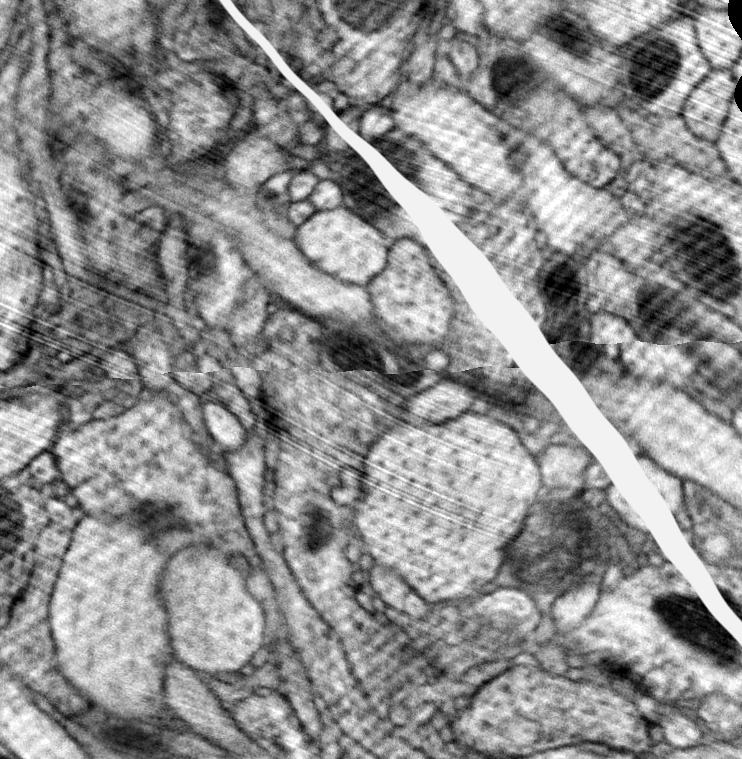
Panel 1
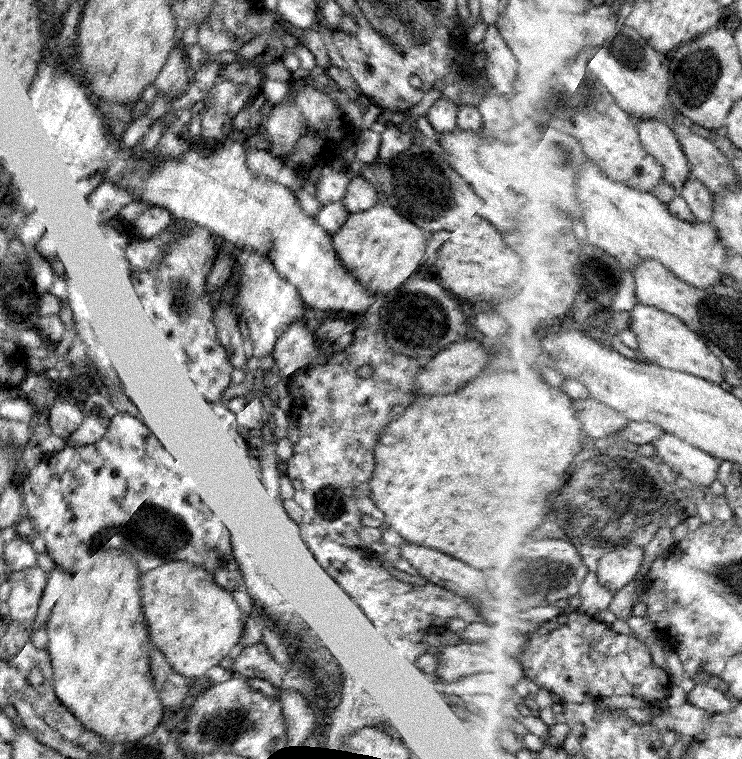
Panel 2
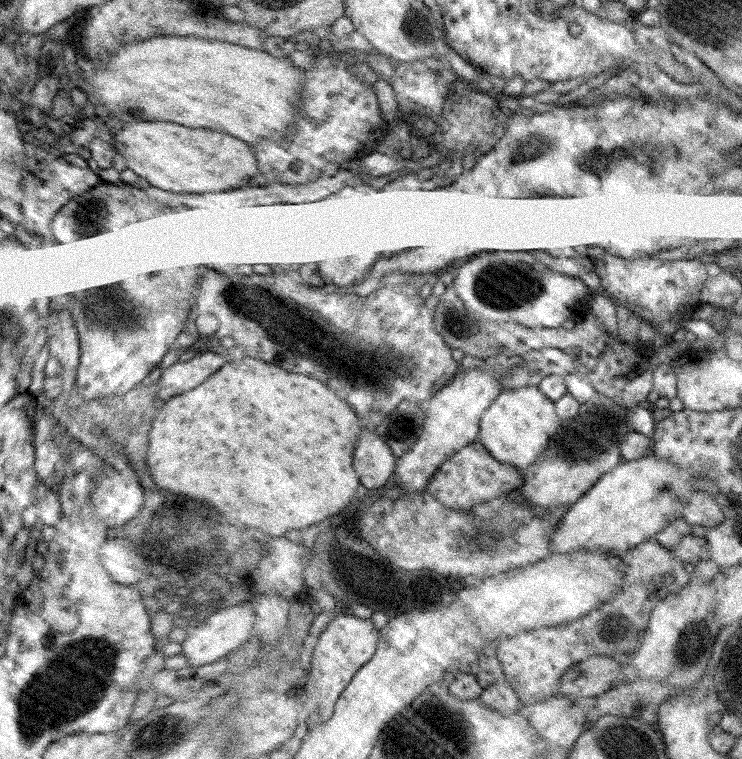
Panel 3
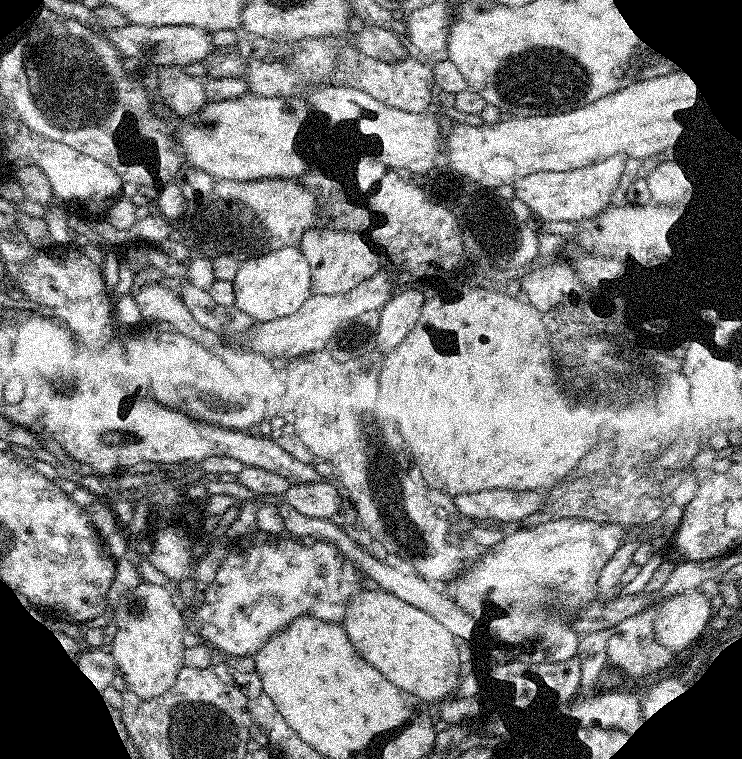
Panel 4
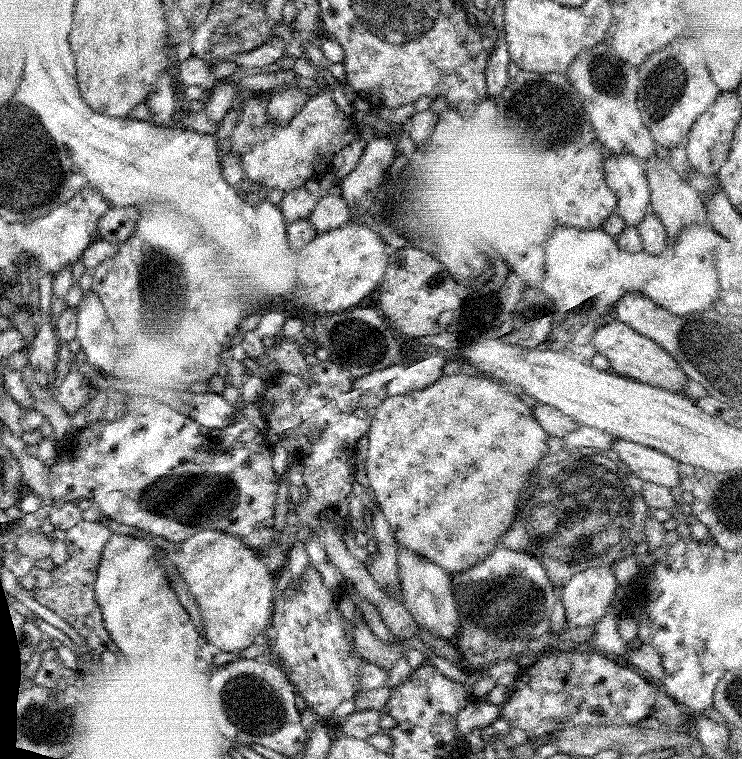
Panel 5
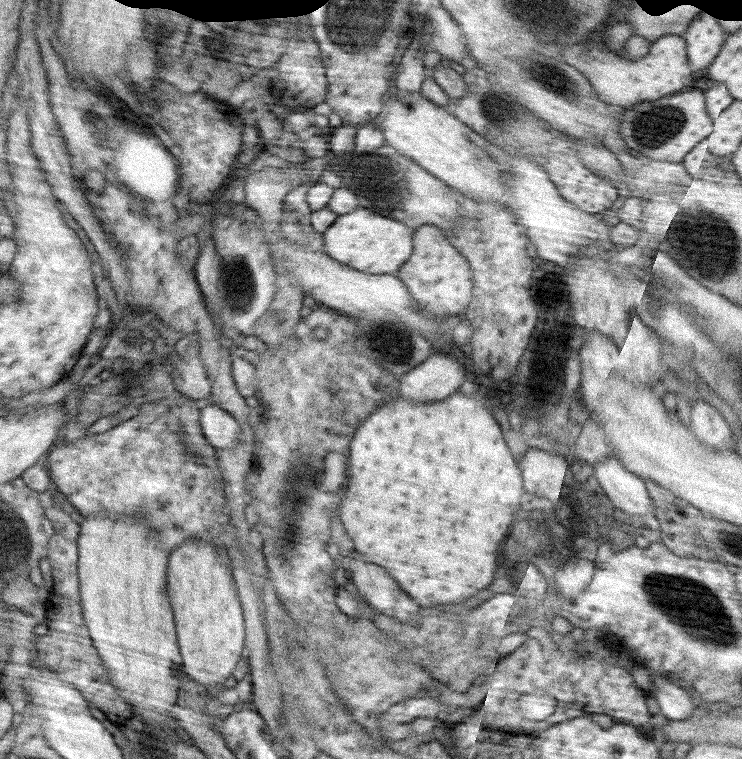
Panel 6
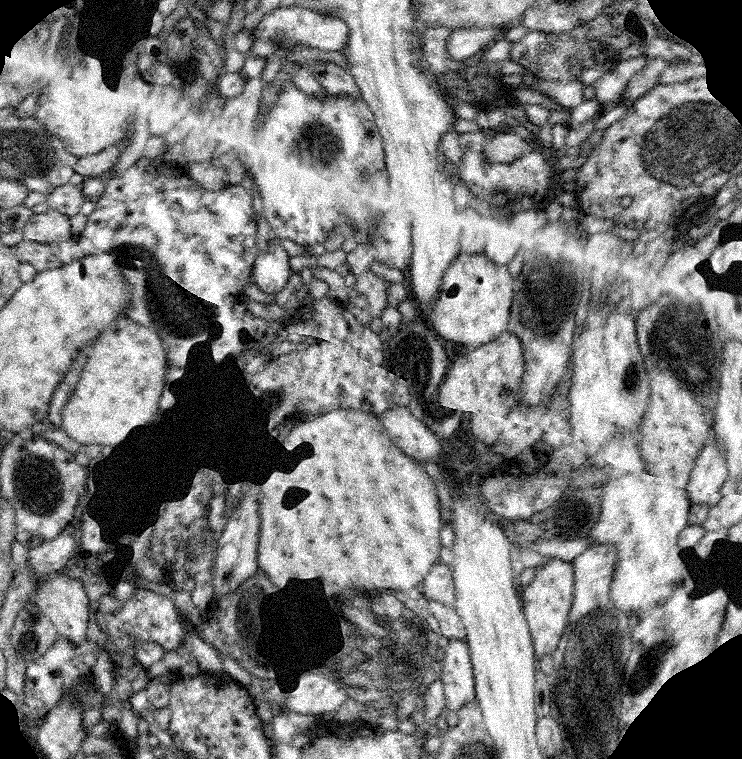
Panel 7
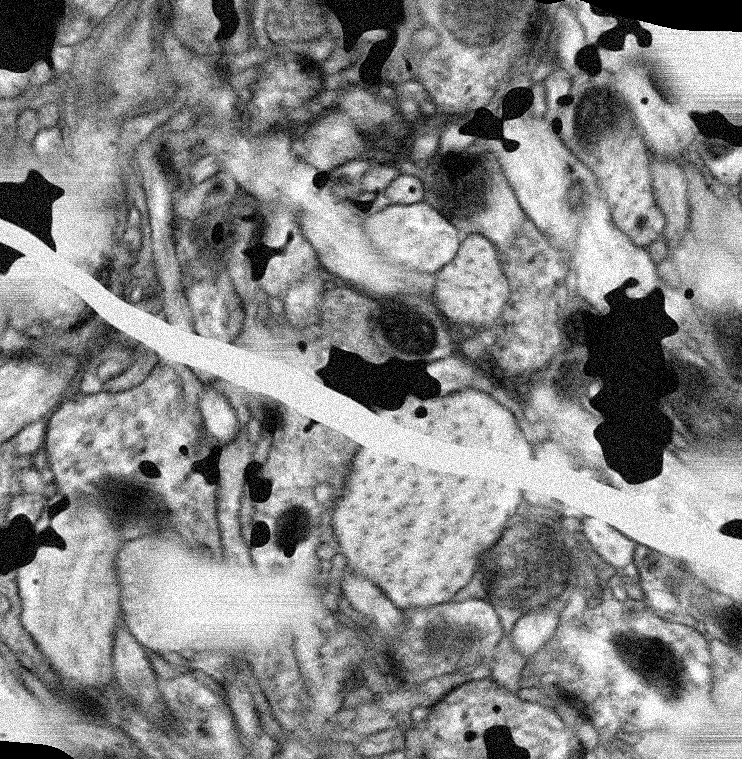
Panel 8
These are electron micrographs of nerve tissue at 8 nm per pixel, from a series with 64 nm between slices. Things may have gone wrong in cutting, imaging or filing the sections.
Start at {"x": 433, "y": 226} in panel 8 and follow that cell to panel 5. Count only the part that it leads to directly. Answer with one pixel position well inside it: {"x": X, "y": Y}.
{"x": 337, "y": 271}

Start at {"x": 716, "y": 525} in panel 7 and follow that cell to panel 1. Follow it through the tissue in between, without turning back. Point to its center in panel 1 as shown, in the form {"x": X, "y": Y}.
{"x": 607, "y": 126}

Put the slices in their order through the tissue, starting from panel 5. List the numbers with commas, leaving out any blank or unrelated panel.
5, 7, 2, 8, 1, 6, 4, 3

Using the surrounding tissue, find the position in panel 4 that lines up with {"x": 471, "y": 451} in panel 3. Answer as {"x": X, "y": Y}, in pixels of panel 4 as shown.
{"x": 322, "y": 287}

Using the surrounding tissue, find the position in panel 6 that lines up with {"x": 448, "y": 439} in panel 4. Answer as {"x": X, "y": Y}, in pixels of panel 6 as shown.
{"x": 386, "y": 506}

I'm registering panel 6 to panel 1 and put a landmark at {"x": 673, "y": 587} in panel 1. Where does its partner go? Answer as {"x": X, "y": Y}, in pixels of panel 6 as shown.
{"x": 661, "y": 567}

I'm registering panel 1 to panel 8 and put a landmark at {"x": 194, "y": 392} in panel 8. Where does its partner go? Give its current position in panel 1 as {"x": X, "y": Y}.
{"x": 191, "y": 404}

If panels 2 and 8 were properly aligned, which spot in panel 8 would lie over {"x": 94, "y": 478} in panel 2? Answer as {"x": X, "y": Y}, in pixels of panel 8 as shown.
{"x": 119, "y": 425}

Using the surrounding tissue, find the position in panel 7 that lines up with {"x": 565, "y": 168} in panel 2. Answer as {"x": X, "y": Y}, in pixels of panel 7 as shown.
{"x": 620, "y": 401}

